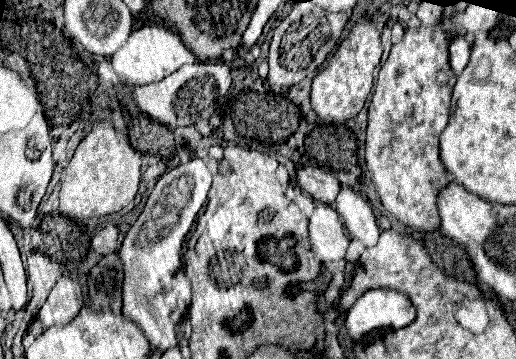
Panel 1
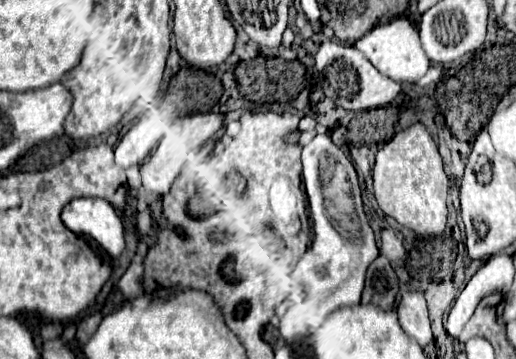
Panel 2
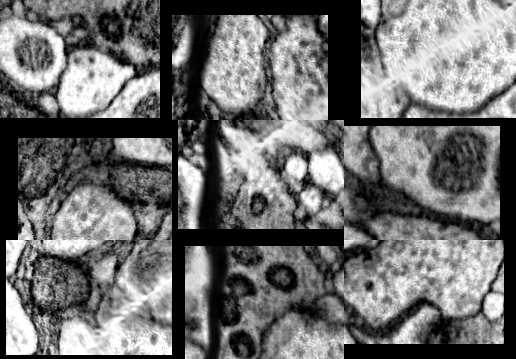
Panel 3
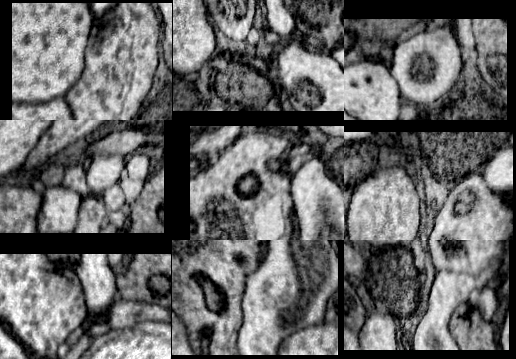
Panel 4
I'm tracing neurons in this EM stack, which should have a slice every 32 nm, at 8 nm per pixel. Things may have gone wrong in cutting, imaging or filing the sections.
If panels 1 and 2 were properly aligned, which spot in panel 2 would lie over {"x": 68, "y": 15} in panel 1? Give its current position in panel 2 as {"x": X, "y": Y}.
{"x": 480, "y": 35}

